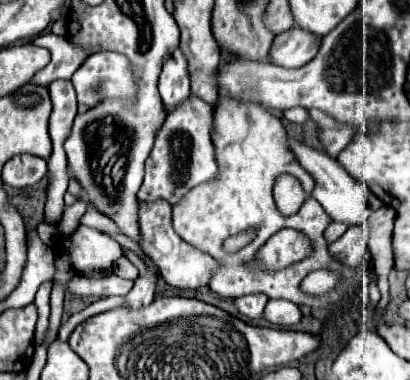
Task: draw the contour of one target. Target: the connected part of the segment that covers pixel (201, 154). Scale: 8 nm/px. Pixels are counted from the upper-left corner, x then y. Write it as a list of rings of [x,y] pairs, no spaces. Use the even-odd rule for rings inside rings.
[[[190,98],[178,112],[172,112],[156,134],[154,148],[146,158],[146,176],[138,190],[140,202],[166,200],[176,206],[194,186],[212,182],[218,178],[218,162],[212,142],[214,130],[214,106],[200,98]]]

